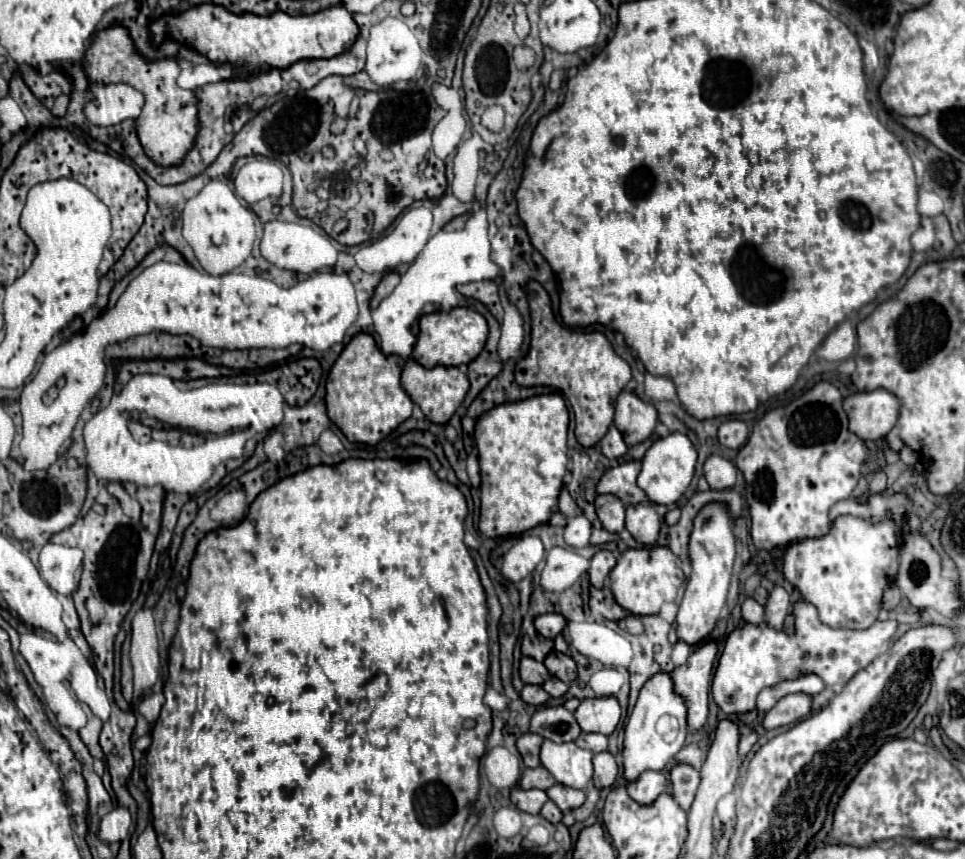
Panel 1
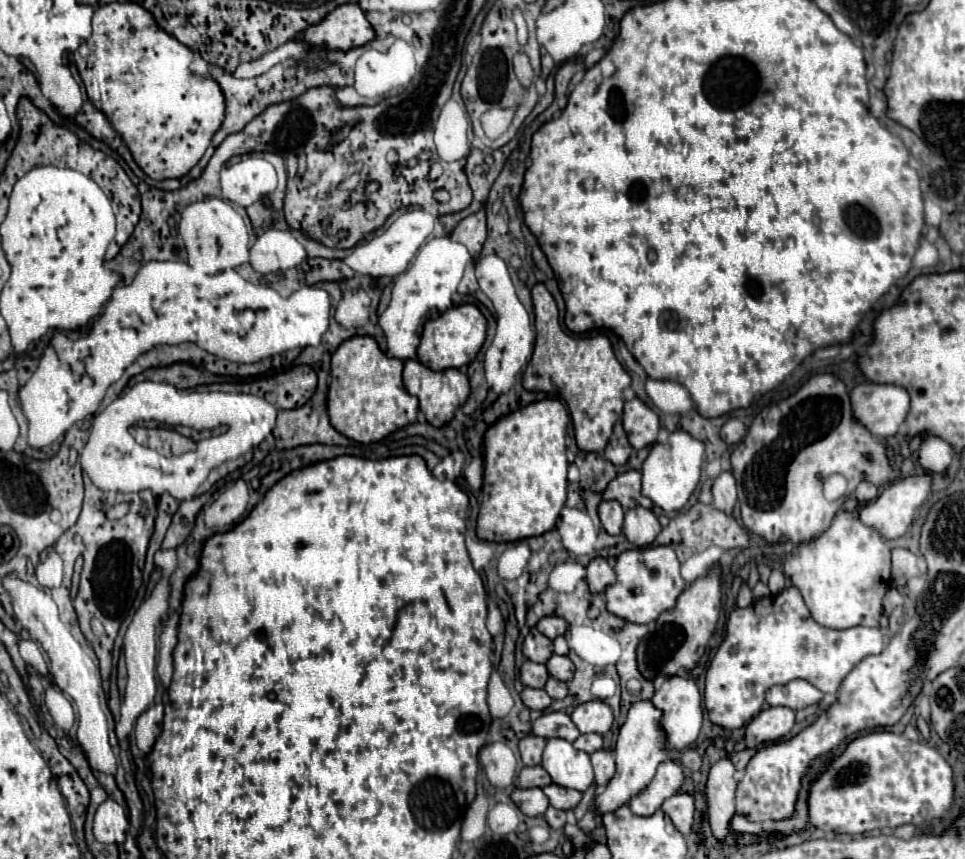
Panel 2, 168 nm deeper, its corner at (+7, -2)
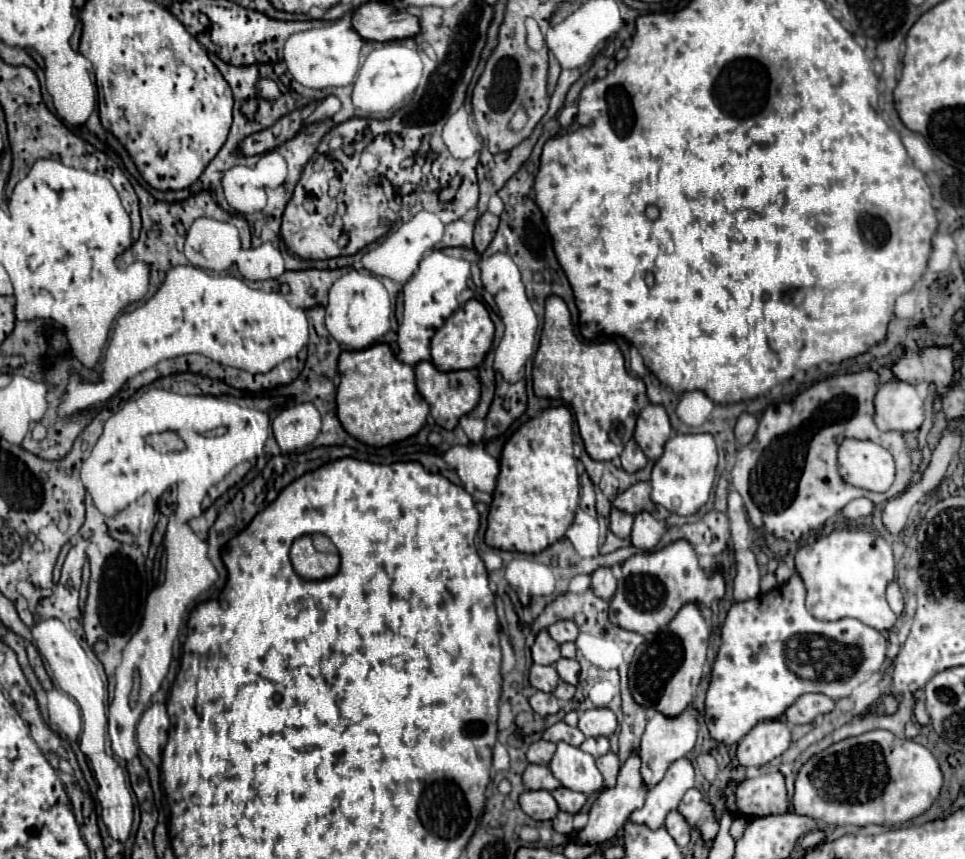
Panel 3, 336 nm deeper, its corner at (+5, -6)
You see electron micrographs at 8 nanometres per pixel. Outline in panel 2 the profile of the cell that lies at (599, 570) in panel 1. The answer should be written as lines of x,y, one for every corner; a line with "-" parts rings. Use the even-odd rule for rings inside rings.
596,557
588,563
586,567
588,575
586,575
586,583
590,587
592,593
604,593
606,587
610,587
614,581
616,581
616,575
614,575
614,569
608,565
606,559
602,557

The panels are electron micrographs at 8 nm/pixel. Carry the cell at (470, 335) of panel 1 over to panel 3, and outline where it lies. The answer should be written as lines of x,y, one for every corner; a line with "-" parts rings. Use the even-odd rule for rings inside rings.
470,299
466,305
462,305
458,311
454,311
452,317
446,319
446,323
434,333
430,341
430,355
432,355
432,365
438,371
458,371
458,369
474,369
482,363
484,355
492,347
492,337
494,337
494,323
486,311
486,307

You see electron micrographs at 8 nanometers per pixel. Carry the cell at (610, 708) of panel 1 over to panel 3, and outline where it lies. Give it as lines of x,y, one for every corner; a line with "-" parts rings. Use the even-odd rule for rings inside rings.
588,709
580,715
578,729
586,737
610,737
616,731
616,715
610,709

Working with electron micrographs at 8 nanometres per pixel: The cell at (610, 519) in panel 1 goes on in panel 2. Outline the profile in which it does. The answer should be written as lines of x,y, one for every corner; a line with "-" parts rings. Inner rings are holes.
602,501
600,507
598,507
598,515
600,515
602,527
610,535
620,535
622,523
624,523
624,511
622,511
620,503
616,503
616,501

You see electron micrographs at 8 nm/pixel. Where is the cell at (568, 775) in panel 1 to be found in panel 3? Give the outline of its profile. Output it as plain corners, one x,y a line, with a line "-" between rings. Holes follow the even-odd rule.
558,743
556,753
550,761
550,771
562,783
562,787
580,791
584,795
590,795
604,787
594,757
568,743

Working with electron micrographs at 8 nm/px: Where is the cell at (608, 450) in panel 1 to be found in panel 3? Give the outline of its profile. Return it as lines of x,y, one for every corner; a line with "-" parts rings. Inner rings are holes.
630,439
620,455
620,461
622,461
622,467
626,473
634,473
638,469
642,469
646,465
646,455
642,453
642,449
636,445
634,439

